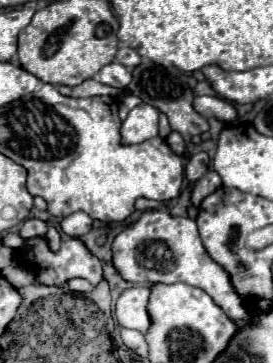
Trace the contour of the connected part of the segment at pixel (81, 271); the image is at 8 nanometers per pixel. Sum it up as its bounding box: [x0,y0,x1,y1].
[19,238,103,286]

